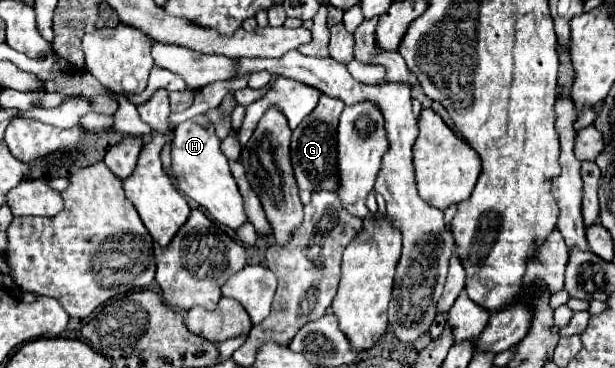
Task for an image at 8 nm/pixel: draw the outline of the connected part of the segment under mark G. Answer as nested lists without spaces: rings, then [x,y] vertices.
[[[322,95],[320,105],[292,131],[290,153],[292,153],[292,167],[294,177],[298,181],[300,191],[338,191],[340,175],[338,175],[338,161],[336,161],[336,127],[338,117],[344,109],[344,103],[338,97]]]

